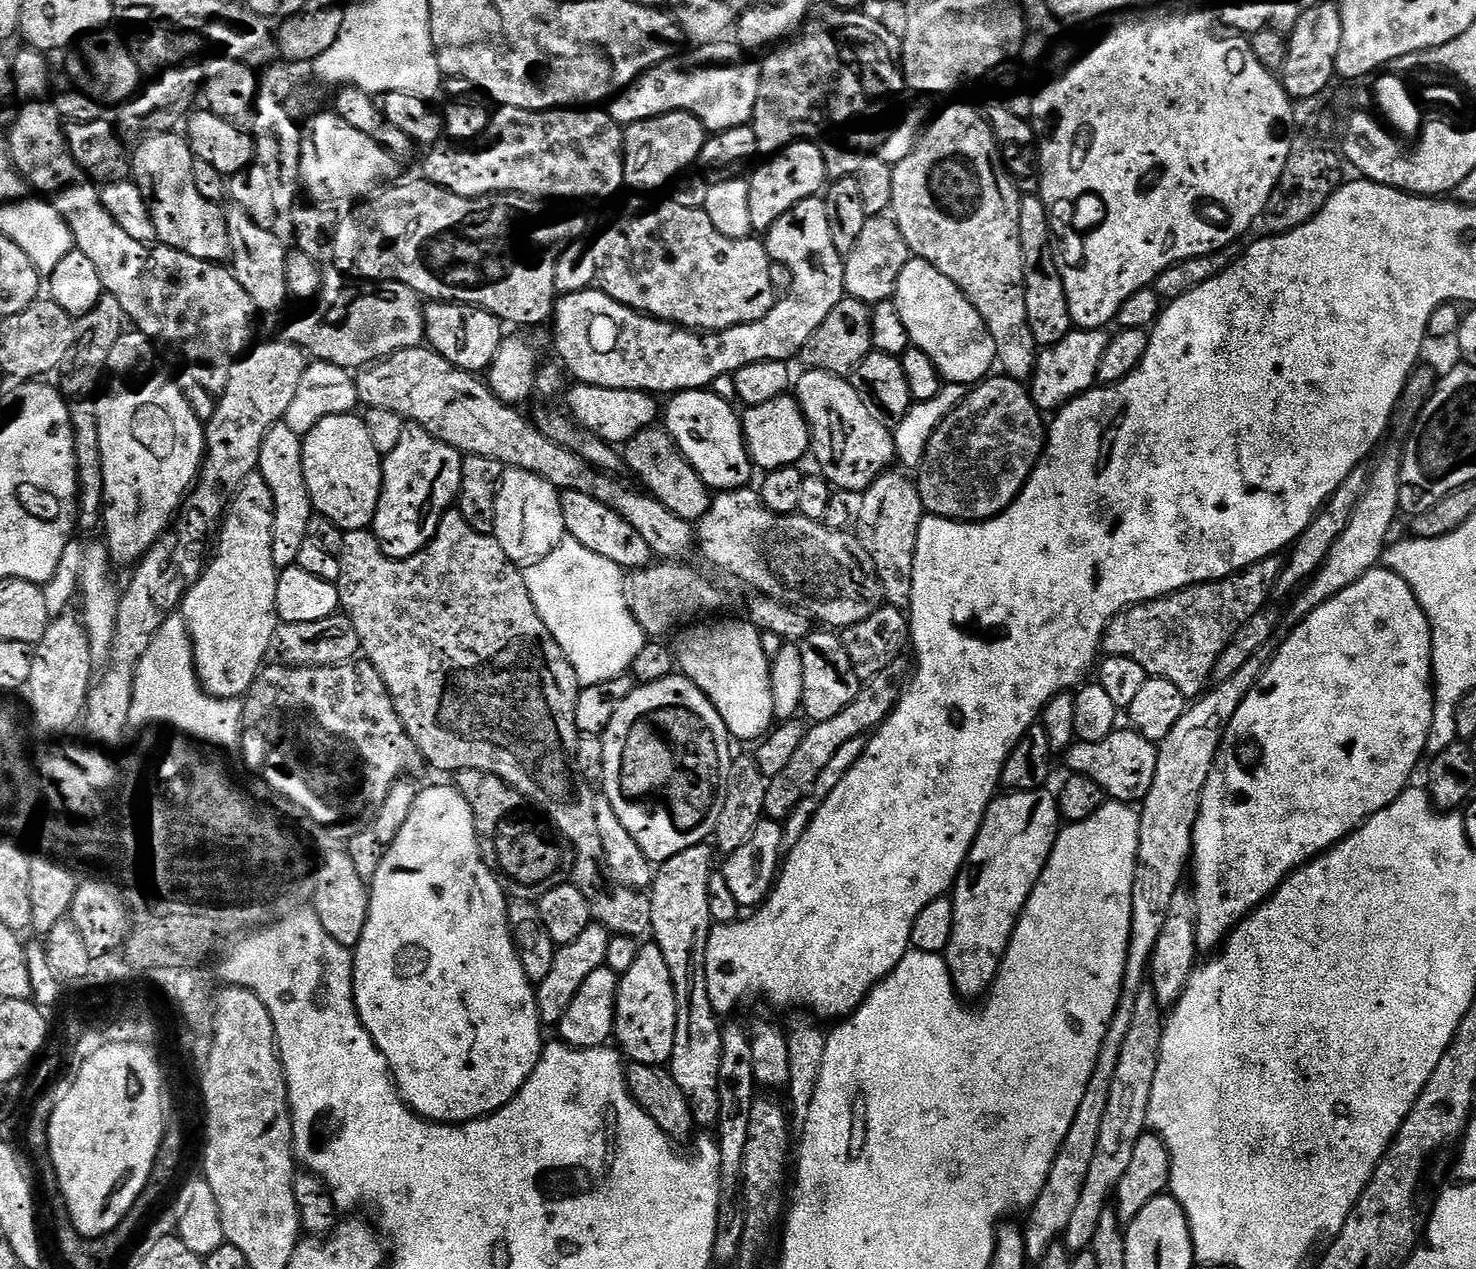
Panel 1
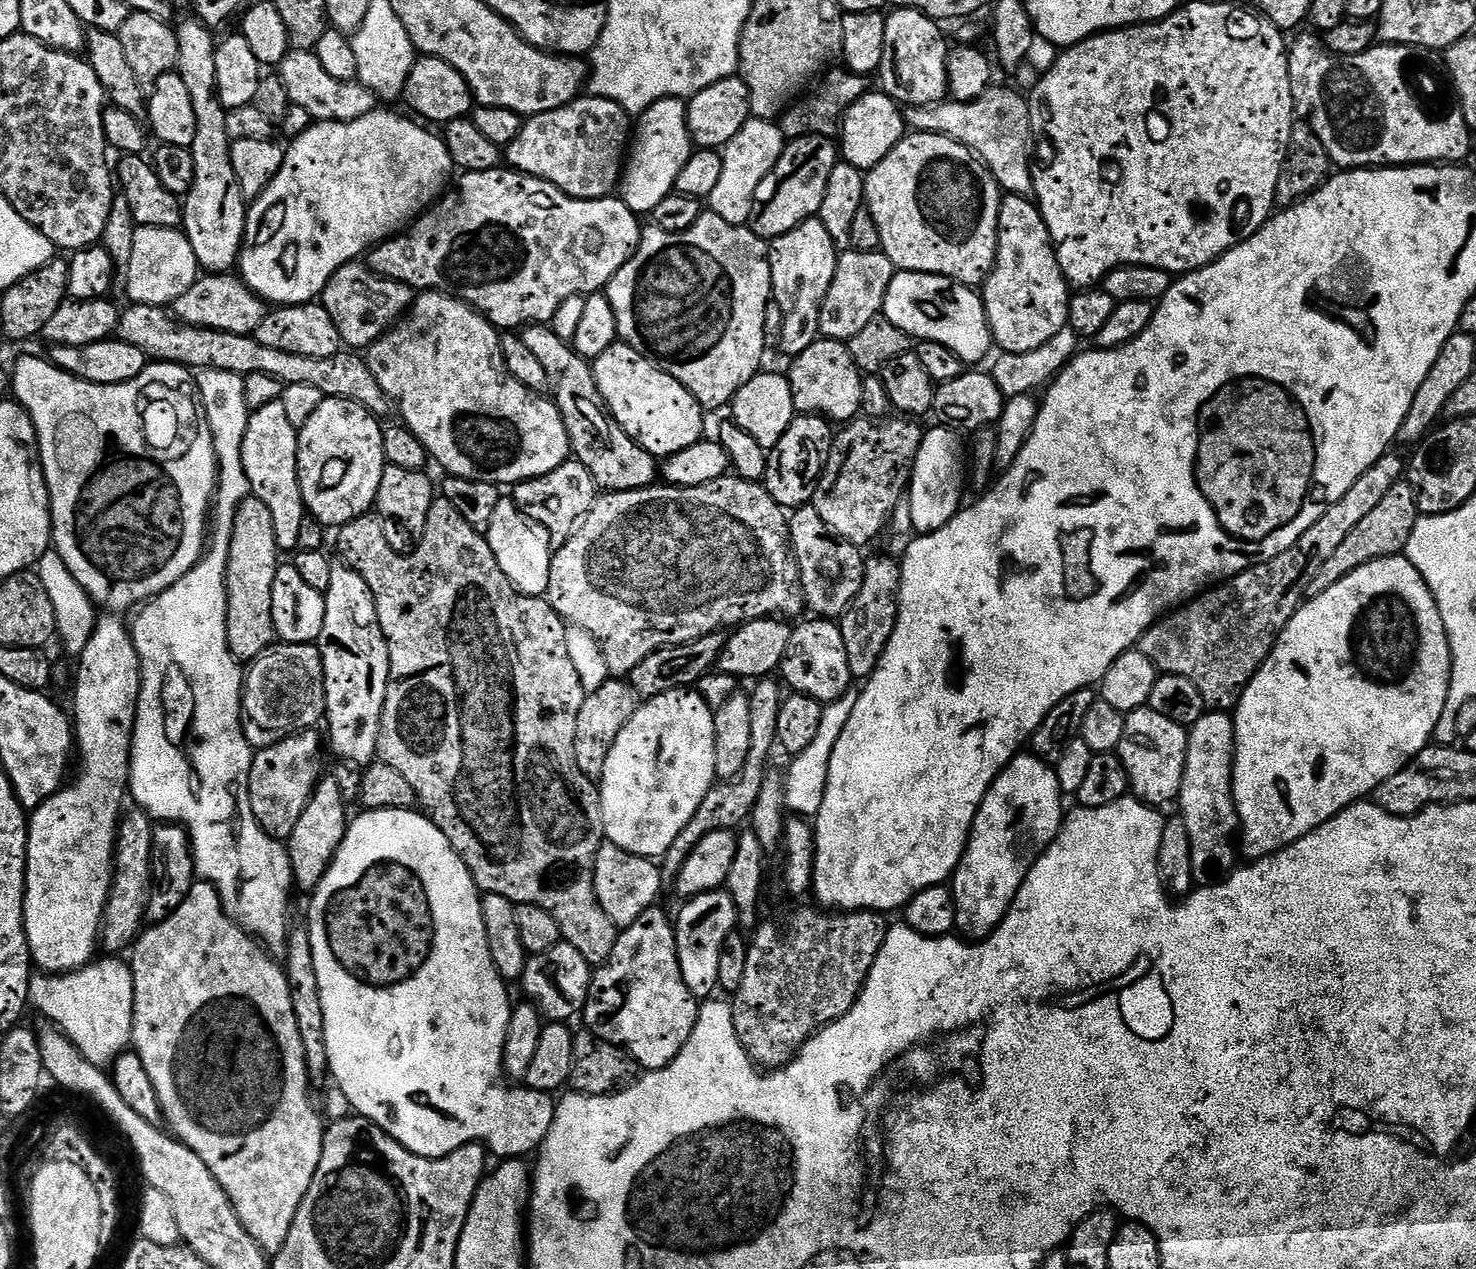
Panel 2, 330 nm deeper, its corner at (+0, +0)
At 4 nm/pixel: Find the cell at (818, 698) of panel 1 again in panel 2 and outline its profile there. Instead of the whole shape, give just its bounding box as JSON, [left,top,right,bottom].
[782,618,853,706]

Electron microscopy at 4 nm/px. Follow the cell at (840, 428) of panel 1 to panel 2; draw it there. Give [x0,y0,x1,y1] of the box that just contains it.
[786,340,864,422]

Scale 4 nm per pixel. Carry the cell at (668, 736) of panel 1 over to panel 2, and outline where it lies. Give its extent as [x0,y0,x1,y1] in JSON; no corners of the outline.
[598,688,717,857]

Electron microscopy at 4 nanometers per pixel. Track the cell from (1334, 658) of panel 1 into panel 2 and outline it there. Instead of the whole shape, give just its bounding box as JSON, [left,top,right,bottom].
[1232,556,1452,862]

